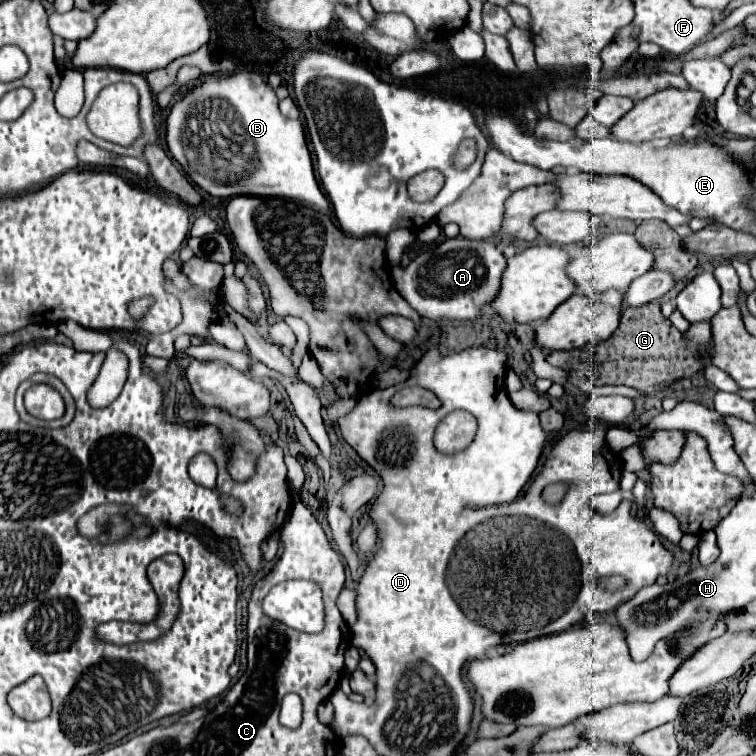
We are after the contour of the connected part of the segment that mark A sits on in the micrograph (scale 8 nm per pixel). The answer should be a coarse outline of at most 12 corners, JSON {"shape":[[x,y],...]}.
{"shape":[[456,236],[394,268],[432,320],[476,320],[506,258]]}

